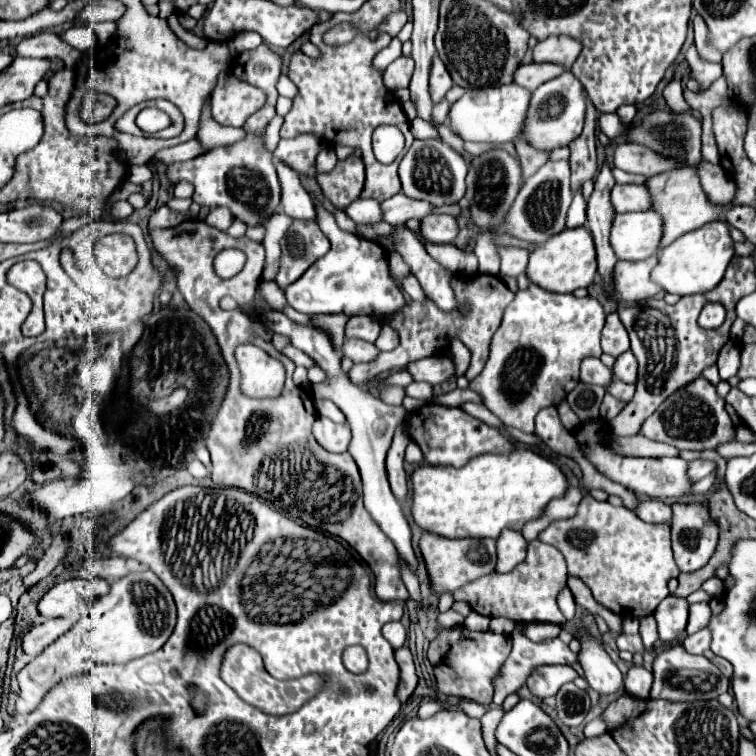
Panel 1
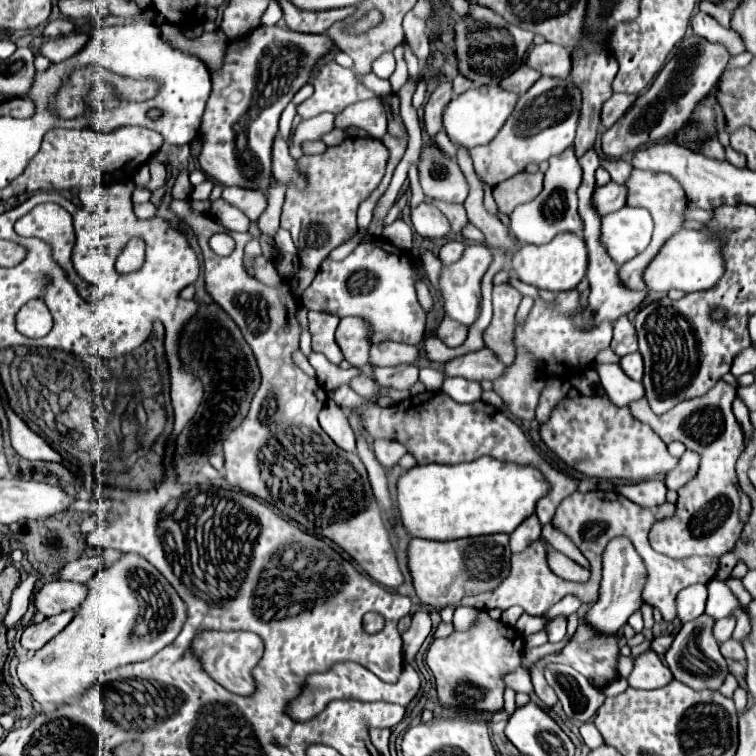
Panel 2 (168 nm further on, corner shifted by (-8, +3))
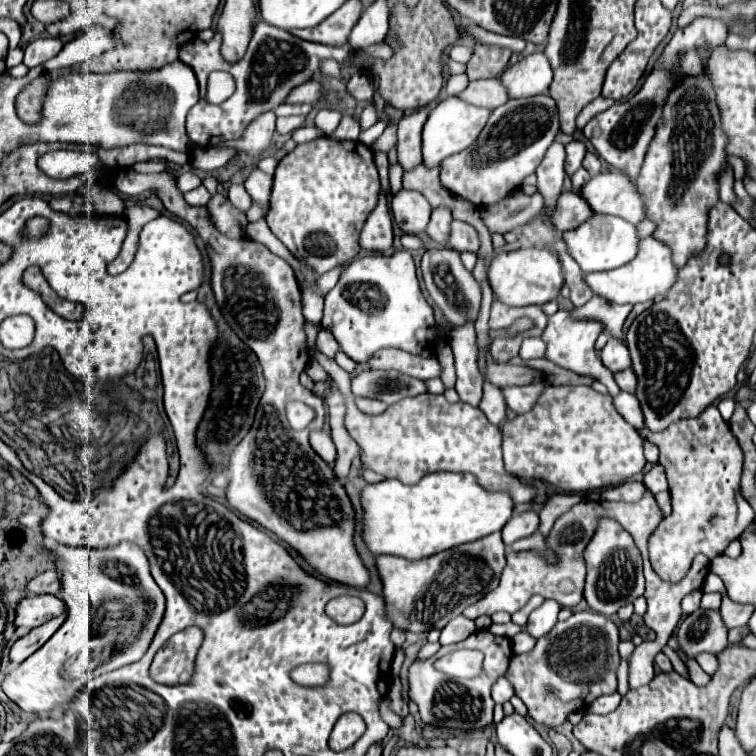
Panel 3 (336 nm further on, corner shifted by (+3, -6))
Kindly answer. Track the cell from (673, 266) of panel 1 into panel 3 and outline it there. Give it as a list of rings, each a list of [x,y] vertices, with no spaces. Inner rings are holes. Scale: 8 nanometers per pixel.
[[[645,237],[645,239],[641,239],[641,243],[637,247],[635,259],[631,259],[623,267],[611,269],[611,271],[587,273],[585,275],[585,283],[589,285],[589,289],[593,291],[593,295],[599,295],[599,297],[603,297],[609,303],[637,305],[637,303],[655,299],[655,295],[667,293],[669,287],[675,283],[677,271],[679,269],[675,267],[675,263],[671,259],[671,249],[665,247],[663,243],[659,243],[653,237]]]

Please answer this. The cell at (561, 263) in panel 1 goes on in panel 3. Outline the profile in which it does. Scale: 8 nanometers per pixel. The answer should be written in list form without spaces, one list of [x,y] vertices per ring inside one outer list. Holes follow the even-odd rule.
[[[523,247],[517,251],[501,251],[491,259],[487,267],[487,281],[493,289],[493,297],[509,307],[543,305],[559,295],[559,289],[563,285],[561,263],[557,255],[545,247]]]

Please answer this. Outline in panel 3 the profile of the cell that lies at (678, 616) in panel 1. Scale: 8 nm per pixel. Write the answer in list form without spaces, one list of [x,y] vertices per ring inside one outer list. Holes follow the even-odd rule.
[[[701,589],[691,591],[689,595],[685,595],[685,599],[683,599],[683,603],[681,603],[681,607],[683,607],[683,615],[691,615],[693,611],[697,611],[697,609],[699,609],[701,595],[703,595],[703,591],[701,591]]]

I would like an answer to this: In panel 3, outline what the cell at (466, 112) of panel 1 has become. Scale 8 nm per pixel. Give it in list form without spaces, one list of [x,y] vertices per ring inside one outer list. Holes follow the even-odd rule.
[[[447,97],[447,99],[439,101],[431,109],[431,113],[429,113],[429,117],[427,117],[425,125],[423,125],[423,133],[421,133],[423,165],[429,167],[429,169],[437,167],[445,157],[467,149],[477,139],[481,129],[485,127],[489,115],[491,115],[491,109],[469,105],[469,103],[465,103],[465,101],[457,99],[457,97]]]

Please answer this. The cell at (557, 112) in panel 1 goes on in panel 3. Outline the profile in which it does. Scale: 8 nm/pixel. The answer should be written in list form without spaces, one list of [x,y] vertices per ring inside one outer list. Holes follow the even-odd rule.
[[[535,95],[527,99],[509,99],[501,107],[491,111],[491,117],[487,125],[483,127],[481,135],[473,145],[469,145],[465,151],[445,159],[441,163],[441,173],[439,179],[445,189],[449,189],[453,195],[467,199],[475,207],[487,207],[491,203],[497,203],[505,199],[511,191],[519,189],[523,179],[531,173],[535,173],[537,165],[541,163],[545,151],[549,149],[549,143],[555,141],[555,133],[559,131],[559,115],[557,115],[557,105],[549,95]]]

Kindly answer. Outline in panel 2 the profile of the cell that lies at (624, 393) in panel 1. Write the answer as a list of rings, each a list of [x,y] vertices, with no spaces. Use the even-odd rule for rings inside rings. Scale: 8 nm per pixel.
[[[724,380],[716,382],[708,394],[684,400],[676,404],[666,414],[658,416],[650,410],[648,400],[630,402],[628,408],[632,416],[648,424],[662,440],[678,440],[688,450],[700,454],[700,470],[692,482],[678,490],[676,514],[672,518],[660,520],[650,530],[650,544],[656,552],[670,558],[688,558],[688,556],[712,556],[720,558],[730,552],[742,532],[744,518],[740,516],[740,494],[734,464],[742,454],[742,428],[732,414],[732,402],[736,398],[736,388]]]

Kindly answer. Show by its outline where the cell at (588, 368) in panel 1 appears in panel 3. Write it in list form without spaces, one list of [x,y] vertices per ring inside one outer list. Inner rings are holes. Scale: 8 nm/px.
[[[619,393],[615,399],[615,409],[623,415],[625,421],[629,421],[635,429],[645,429],[645,417],[643,417],[643,411],[641,411],[641,405],[637,401],[637,397],[633,393]]]

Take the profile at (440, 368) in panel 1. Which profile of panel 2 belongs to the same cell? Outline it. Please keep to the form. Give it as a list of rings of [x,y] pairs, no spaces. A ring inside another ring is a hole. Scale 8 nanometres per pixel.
[[[476,350],[468,352],[464,356],[458,356],[444,366],[444,376],[462,376],[466,380],[494,380],[504,370],[504,364],[488,350]]]

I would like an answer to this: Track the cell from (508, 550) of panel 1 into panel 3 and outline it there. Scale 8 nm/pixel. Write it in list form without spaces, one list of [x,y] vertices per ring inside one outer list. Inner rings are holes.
[[[525,511],[521,515],[515,515],[503,527],[503,543],[511,545],[513,541],[535,533],[537,527],[539,527],[539,513],[537,511]]]

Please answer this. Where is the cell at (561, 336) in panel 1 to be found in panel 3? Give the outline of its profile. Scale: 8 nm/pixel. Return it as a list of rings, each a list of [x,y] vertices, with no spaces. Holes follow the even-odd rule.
[[[527,337],[521,345],[521,359],[535,359],[535,357],[543,357],[545,353],[545,343],[539,337]]]

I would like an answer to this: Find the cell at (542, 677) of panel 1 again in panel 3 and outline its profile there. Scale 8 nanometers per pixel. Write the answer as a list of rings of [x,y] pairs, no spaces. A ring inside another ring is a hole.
[[[593,611],[573,613],[567,621],[557,621],[547,635],[537,639],[537,643],[531,651],[513,655],[505,677],[513,685],[515,695],[527,705],[529,717],[535,723],[541,723],[545,727],[559,727],[561,723],[567,721],[569,711],[581,711],[589,703],[593,703],[597,697],[617,691],[615,663],[617,663],[617,667],[621,663],[617,645],[619,645],[619,629],[609,617],[605,617],[601,613],[593,613]]]

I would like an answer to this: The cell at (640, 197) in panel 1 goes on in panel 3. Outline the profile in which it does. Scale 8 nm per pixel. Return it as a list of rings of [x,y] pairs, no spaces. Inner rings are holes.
[[[565,191],[559,195],[557,207],[553,207],[553,227],[557,227],[557,231],[561,233],[577,229],[591,215],[591,207],[575,191]]]

